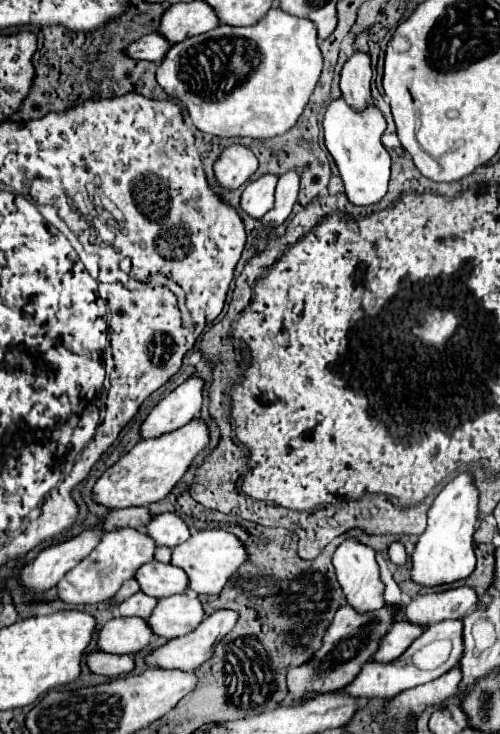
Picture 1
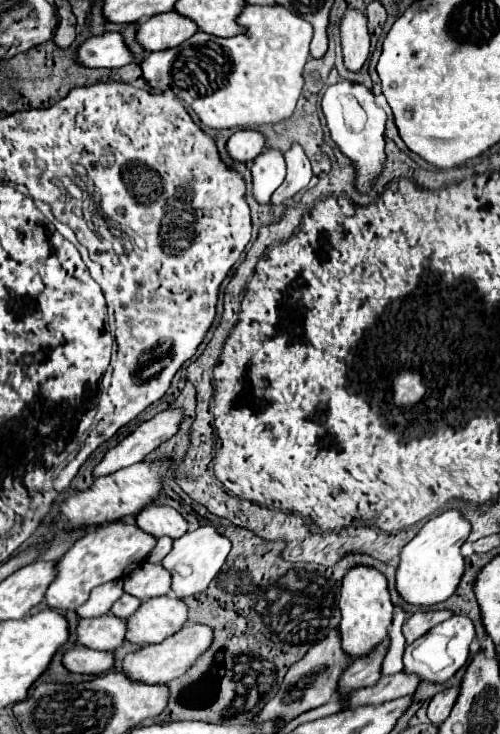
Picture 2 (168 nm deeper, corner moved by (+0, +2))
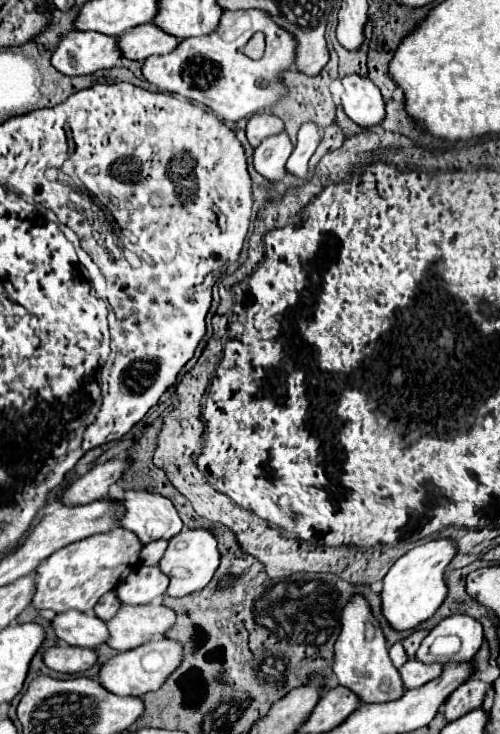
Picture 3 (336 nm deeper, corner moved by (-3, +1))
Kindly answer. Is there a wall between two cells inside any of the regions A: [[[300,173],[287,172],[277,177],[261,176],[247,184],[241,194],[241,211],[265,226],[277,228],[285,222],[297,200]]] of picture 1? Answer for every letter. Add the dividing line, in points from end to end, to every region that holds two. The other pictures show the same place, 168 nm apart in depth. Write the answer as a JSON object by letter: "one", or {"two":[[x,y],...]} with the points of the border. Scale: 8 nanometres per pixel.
{"A":{"two":[[278,177],[274,187],[273,205],[259,218]]}}

